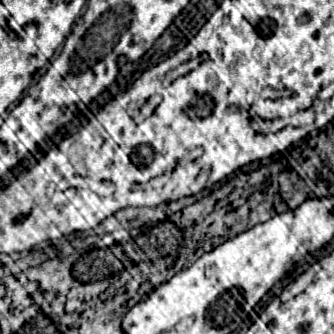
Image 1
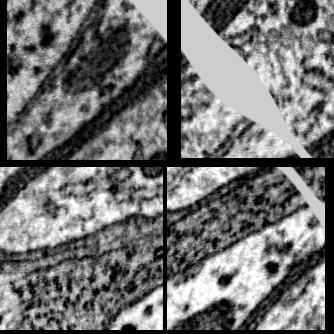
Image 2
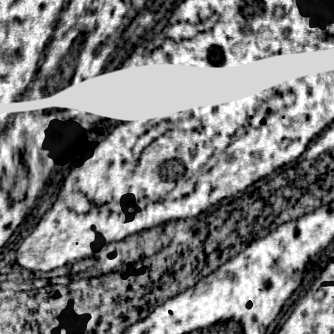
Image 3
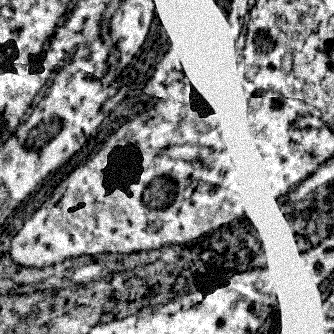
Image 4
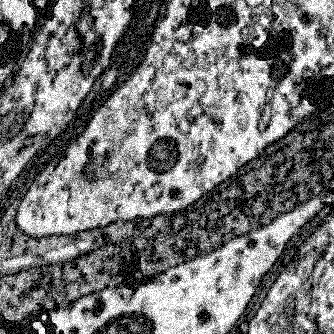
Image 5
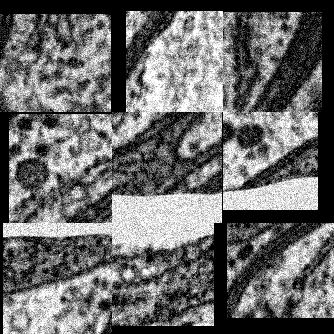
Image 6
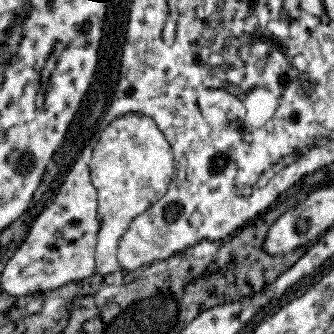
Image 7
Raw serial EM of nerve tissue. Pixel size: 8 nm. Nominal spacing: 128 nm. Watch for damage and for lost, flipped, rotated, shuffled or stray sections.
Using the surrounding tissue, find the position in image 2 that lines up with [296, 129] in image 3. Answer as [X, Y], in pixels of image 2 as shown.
[317, 114]

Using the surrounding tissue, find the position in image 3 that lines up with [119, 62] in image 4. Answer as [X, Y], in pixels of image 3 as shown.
[127, 1]

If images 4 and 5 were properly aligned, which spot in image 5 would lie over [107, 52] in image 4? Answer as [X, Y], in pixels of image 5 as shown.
[105, 27]

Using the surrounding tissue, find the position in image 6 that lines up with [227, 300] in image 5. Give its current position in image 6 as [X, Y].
[91, 321]

